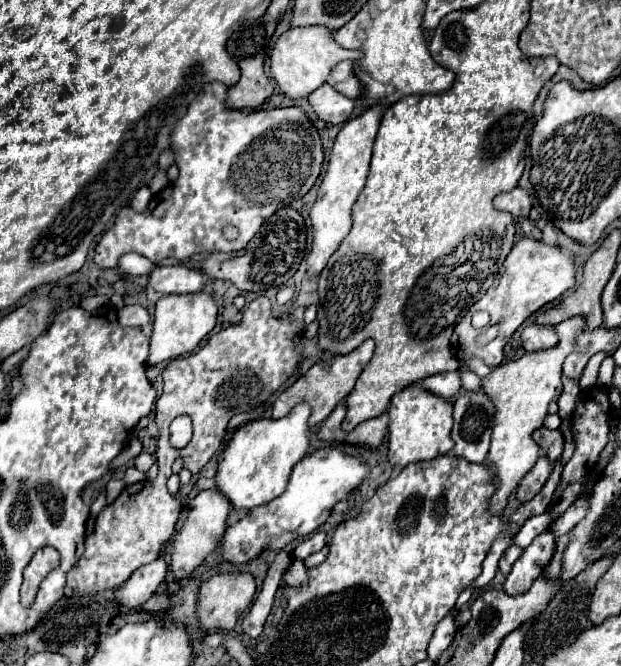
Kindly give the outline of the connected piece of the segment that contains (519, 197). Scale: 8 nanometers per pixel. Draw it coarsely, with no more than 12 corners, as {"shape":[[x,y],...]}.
{"shape":[[518,186],[496,196],[494,208],[524,220],[530,194]]}

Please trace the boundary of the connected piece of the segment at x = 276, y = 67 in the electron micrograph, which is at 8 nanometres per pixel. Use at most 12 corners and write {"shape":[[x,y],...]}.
{"shape":[[290,28],[274,44],[270,74],[286,98],[304,98],[360,50],[328,28]]}

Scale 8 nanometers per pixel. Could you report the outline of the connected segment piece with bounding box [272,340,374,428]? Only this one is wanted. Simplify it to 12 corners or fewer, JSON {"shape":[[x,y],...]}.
{"shape":[[366,340],[322,358],[276,398],[272,418],[312,408],[314,428],[354,388],[374,354]]}

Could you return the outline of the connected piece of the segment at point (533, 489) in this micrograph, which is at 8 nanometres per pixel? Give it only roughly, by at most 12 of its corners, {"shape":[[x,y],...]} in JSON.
{"shape":[[540,456],[516,488],[520,504],[530,502],[550,476],[552,464]]}

